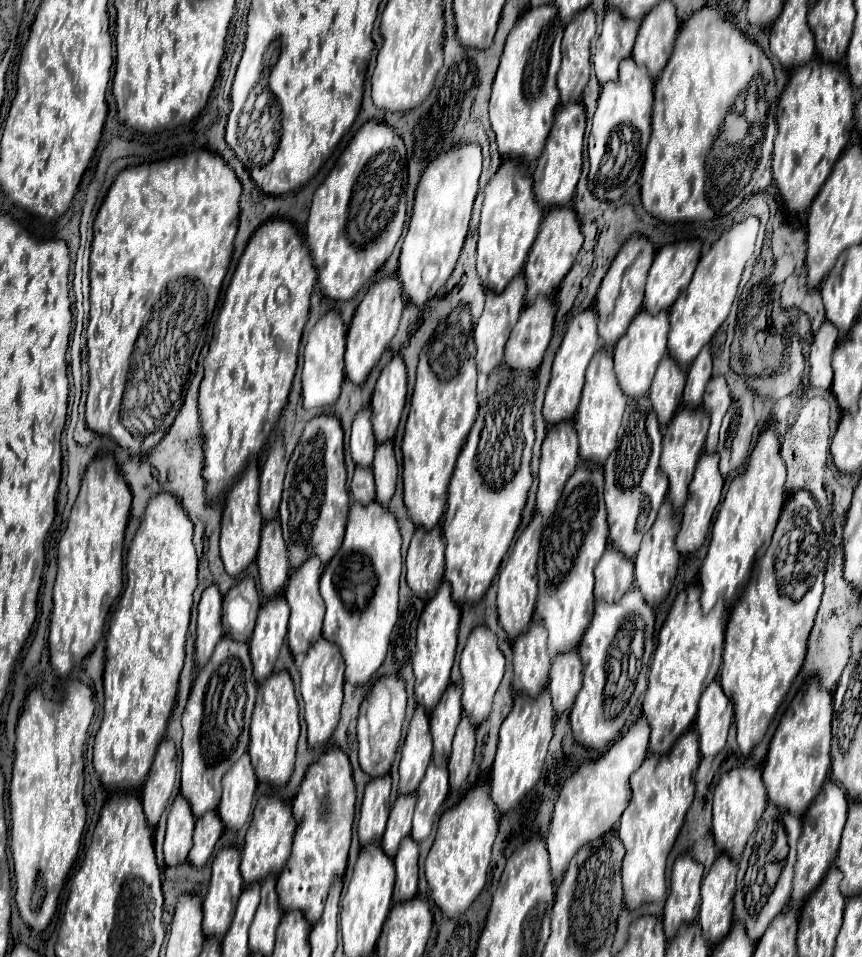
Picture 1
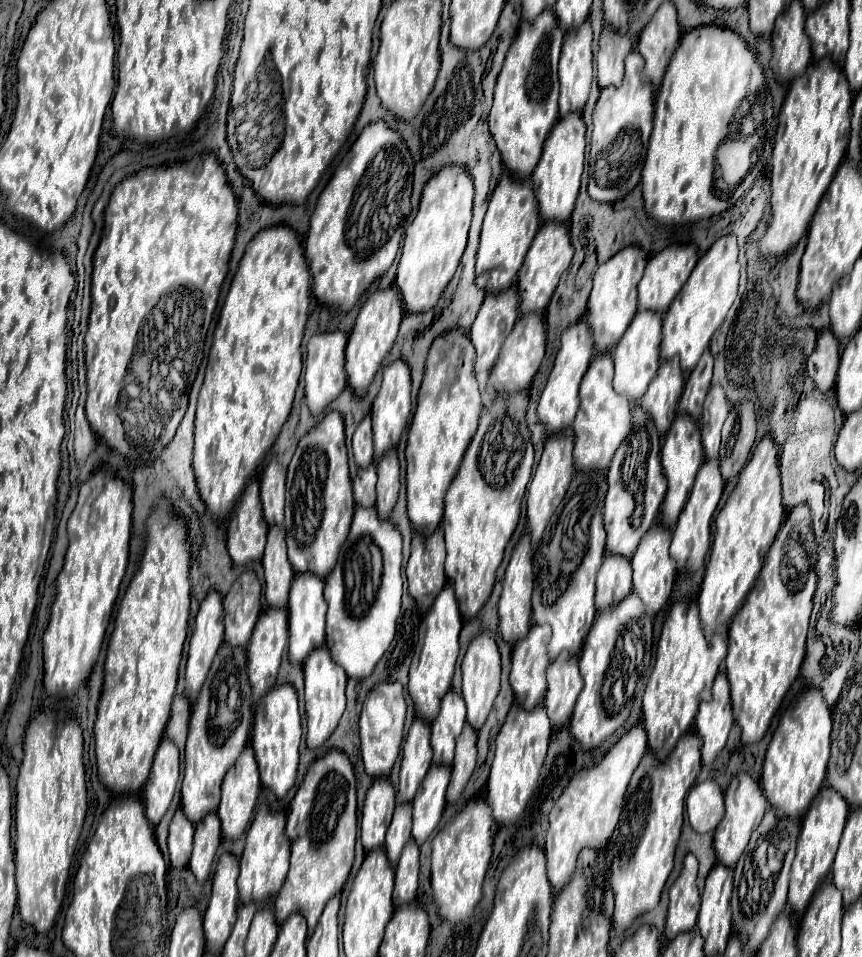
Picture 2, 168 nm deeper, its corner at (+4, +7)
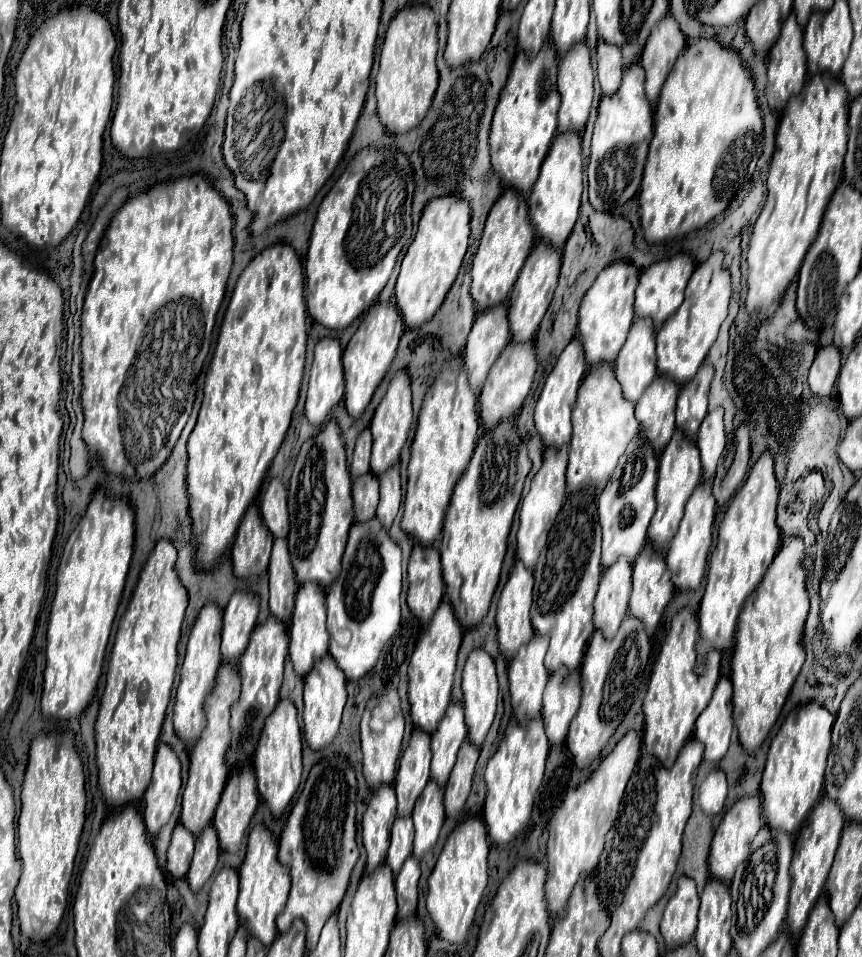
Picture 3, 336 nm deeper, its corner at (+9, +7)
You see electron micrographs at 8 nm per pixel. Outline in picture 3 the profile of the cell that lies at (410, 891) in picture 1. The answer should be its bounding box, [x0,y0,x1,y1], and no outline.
[396,855,420,919]

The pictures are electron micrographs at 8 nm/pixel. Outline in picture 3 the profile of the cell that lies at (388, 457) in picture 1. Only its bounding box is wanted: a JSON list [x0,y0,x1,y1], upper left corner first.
[376,465,402,529]

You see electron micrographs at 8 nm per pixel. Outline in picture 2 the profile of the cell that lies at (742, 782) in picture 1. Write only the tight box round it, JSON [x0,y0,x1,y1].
[713,773,769,867]

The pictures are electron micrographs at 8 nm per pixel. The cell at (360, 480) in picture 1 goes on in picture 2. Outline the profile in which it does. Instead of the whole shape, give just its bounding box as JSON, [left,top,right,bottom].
[353,465,377,507]

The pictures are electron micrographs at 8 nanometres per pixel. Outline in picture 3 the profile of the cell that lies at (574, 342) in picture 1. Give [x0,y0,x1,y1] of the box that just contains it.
[534,339,586,449]

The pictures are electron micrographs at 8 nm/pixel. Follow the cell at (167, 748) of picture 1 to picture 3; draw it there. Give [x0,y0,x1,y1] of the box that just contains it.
[144,743,180,839]

